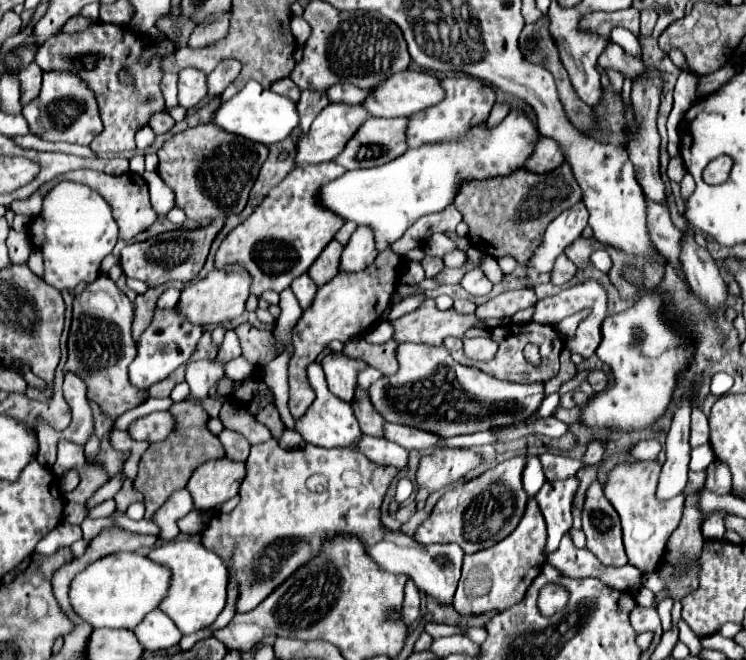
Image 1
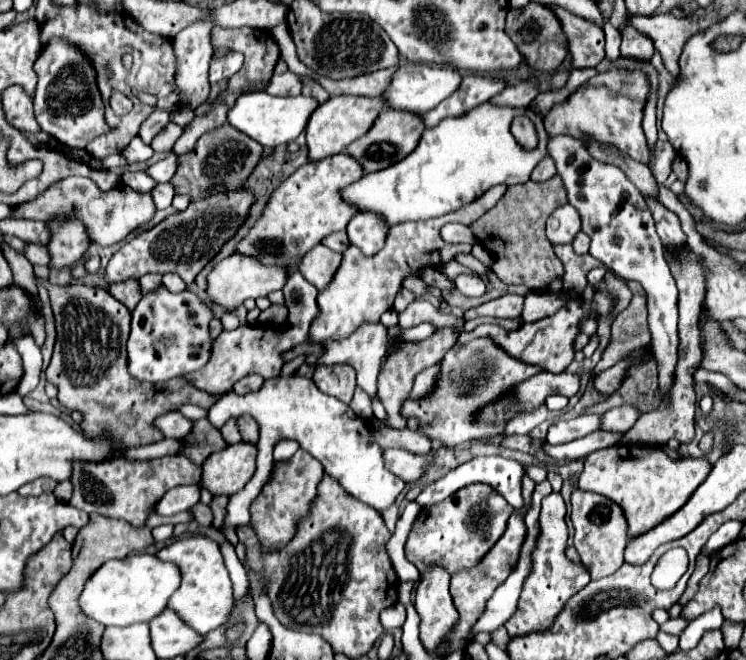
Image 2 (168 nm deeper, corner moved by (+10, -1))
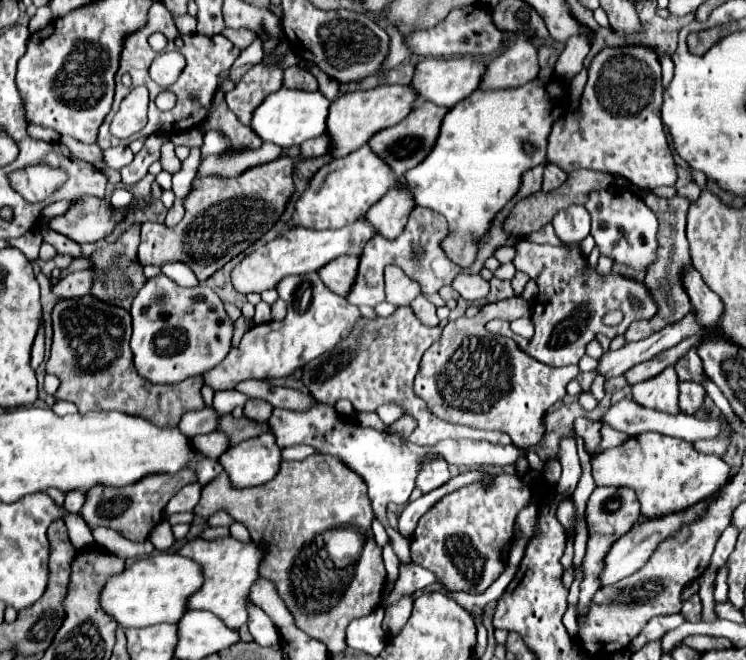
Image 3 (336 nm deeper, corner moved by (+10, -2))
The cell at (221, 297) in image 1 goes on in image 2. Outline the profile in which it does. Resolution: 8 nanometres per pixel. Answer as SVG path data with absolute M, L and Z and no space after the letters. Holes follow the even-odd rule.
M230 255L226 259L222 259L218 265L214 265L214 269L208 273L208 287L206 287L206 295L210 297L210 301L214 305L224 307L226 311L234 311L238 309L246 299L258 299L258 297L266 297L270 291L276 291L282 287L282 283L286 281L286 271L280 271L280 267L262 267L258 261L248 259L246 255Z

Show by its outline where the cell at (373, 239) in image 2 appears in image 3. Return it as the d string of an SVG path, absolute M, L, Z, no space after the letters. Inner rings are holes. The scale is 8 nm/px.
M392 188L382 200L378 200L366 214L366 218L374 224L378 234L386 238L396 238L404 230L410 212L414 210L414 198L406 188Z

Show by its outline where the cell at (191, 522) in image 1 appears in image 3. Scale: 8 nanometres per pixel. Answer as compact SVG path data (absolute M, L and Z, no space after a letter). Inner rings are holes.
M226 414L226 416L222 416L218 430L226 432L230 436L232 444L236 444L236 442L242 442L246 438L254 438L254 436L260 436L260 434L268 432L270 426L254 422L254 420L248 420L246 416L234 418L232 414Z

